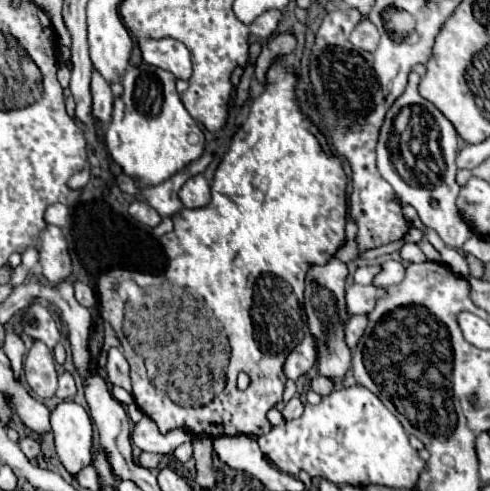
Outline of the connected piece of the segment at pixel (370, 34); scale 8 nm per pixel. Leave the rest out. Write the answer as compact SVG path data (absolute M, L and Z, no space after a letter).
M363 18L355 30L351 32L349 36L351 44L357 46L357 48L363 48L363 50L375 50L375 46L379 44L379 32L375 28L373 22L369 22L367 18Z

